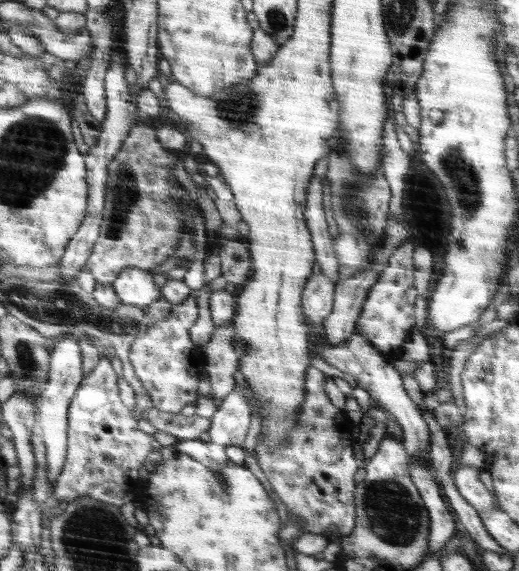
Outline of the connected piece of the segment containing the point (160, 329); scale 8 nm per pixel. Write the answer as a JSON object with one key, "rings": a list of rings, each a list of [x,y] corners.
{"rings":[[[190,295],[182,303],[173,305],[171,313],[146,332],[139,334],[132,345],[128,358],[134,367],[136,378],[150,394],[153,407],[171,413],[179,413],[184,406],[194,404],[198,398],[198,378],[205,374],[206,356],[203,348],[194,346],[190,340],[190,326],[198,318],[198,302]]]}

